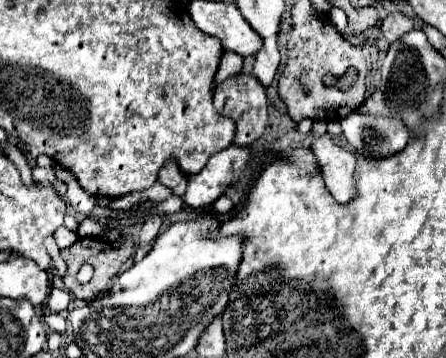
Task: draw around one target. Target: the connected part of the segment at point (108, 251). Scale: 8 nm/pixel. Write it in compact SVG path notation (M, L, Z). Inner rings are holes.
M124 235L122 245L118 245L118 247L114 247L114 245L110 245L108 241L102 241L102 239L98 239L98 237L78 239L72 247L60 251L62 259L64 259L66 265L68 265L68 273L64 275L64 285L74 293L74 297L78 297L78 299L82 299L82 301L94 301L94 299L98 299L98 297L108 289L110 281L114 279L114 275L118 275L118 271L122 269L122 265L124 265L128 259L134 257L134 251L136 251L136 243L132 241L130 235ZM84 263L90 263L90 265L94 267L94 277L92 277L92 281L88 281L88 283L82 285L82 283L76 281L76 271L78 271Z

